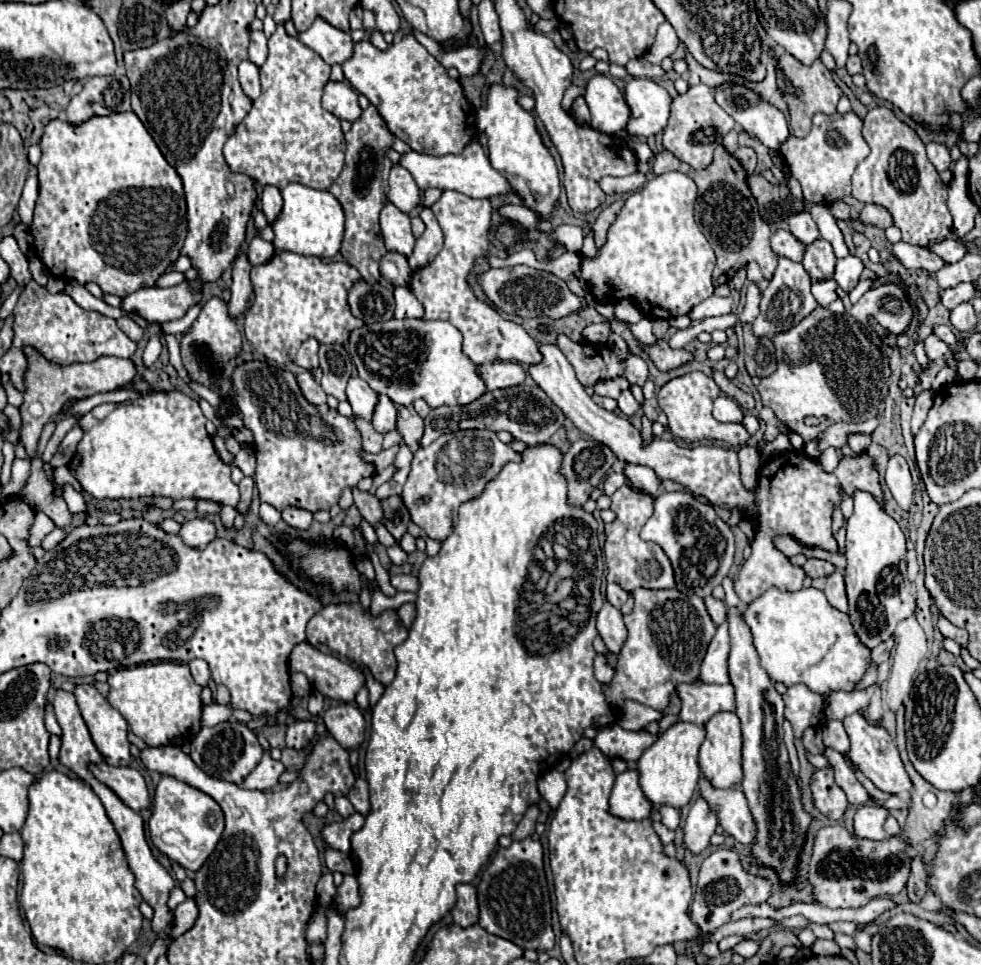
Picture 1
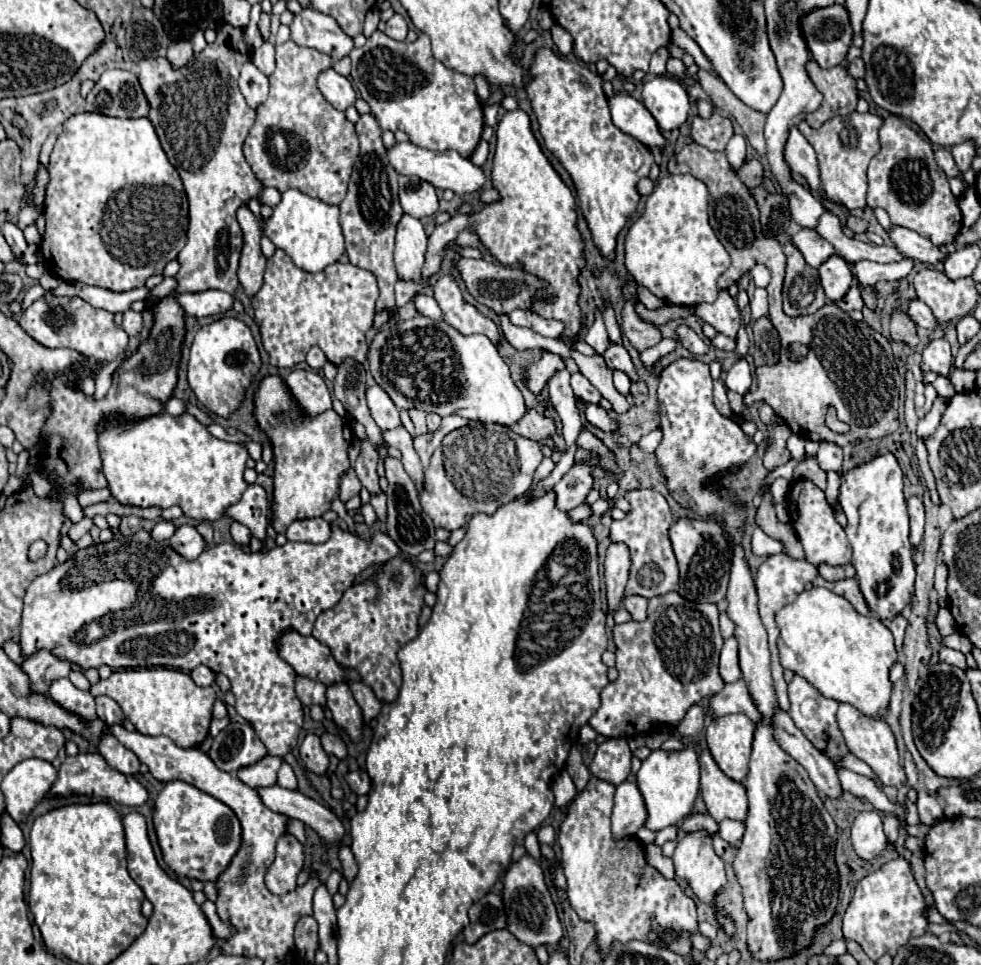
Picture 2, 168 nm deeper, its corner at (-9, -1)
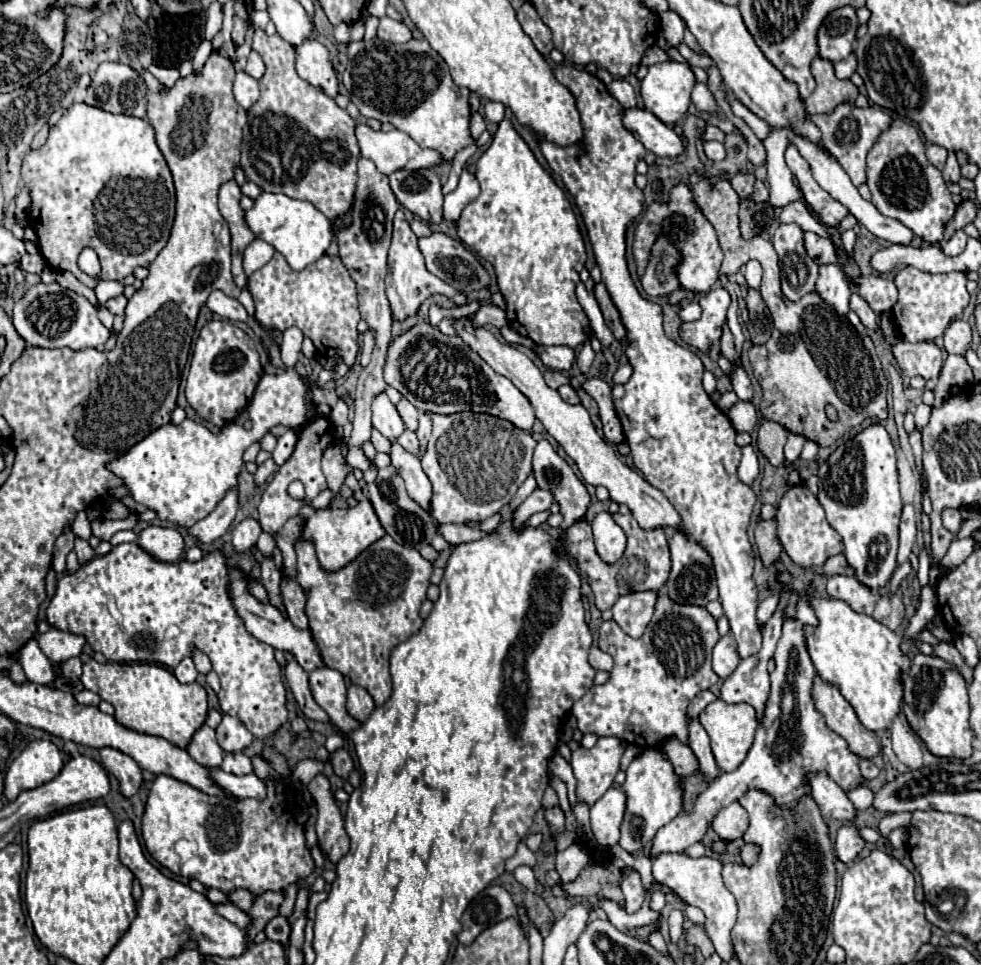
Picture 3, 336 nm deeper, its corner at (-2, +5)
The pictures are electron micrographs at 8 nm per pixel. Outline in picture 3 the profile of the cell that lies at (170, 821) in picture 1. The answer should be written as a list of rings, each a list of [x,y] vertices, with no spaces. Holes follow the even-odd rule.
[[[158,775],[150,787],[146,811],[142,817],[142,837],[146,843],[148,853],[172,873],[180,873],[178,855],[174,853],[174,843],[180,839],[194,839],[198,843],[198,853],[204,859],[202,873],[196,879],[204,887],[216,887],[224,893],[232,889],[248,889],[250,893],[264,893],[264,891],[284,891],[290,883],[304,879],[312,873],[314,861],[310,851],[304,845],[304,829],[294,821],[292,803],[286,797],[274,793],[274,785],[266,781],[268,797],[264,801],[258,799],[242,799],[240,803],[232,797],[212,797],[206,795],[188,783],[182,783],[168,775]]]

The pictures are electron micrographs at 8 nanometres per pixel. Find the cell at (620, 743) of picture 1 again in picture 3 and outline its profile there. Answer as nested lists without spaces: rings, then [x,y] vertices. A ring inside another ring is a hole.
[[[666,739],[662,743],[662,751],[668,755],[668,759],[672,761],[674,769],[684,769],[684,771],[676,771],[678,775],[686,777],[688,773],[698,771],[698,761],[696,761],[692,749],[688,745],[680,743],[678,739]]]

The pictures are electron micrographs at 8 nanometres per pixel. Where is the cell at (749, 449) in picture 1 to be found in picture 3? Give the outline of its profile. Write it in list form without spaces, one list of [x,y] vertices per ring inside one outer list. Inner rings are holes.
[[[774,519],[760,521],[754,529],[754,537],[756,537],[756,545],[758,545],[764,565],[770,565],[772,561],[776,561],[780,557],[782,545],[780,545],[780,537],[778,537],[778,523]]]

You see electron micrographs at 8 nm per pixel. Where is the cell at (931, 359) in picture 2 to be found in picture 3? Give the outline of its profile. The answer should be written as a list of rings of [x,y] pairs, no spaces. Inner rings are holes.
[[[900,341],[892,347],[894,357],[898,361],[898,367],[908,375],[922,375],[924,379],[934,379],[940,375],[942,369],[942,351],[934,341],[922,341],[922,343],[908,343]]]

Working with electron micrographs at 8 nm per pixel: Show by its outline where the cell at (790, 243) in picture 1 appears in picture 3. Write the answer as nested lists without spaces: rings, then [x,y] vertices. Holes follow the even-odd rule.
[[[804,233],[804,247],[818,265],[836,263],[836,251],[830,239],[824,239],[816,233]]]

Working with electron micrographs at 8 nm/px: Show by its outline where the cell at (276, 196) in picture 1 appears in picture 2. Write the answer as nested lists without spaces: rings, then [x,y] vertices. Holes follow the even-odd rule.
[[[267,187],[267,189],[261,191],[261,203],[263,203],[263,205],[275,207],[275,205],[279,203],[279,199],[281,199],[281,193],[279,193],[277,189],[273,189],[273,187]]]

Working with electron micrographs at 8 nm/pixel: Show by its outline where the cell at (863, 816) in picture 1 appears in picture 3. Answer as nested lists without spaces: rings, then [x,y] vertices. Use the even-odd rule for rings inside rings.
[[[842,825],[836,835],[836,853],[842,863],[850,863],[858,857],[858,853],[864,849],[866,841],[860,837],[860,831],[856,825]]]

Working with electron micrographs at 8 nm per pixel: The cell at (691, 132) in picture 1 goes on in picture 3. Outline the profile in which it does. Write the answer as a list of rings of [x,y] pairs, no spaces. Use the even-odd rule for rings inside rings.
[[[706,125],[706,127],[700,131],[700,139],[702,139],[702,141],[712,141],[712,139],[716,139],[716,141],[724,141],[724,131],[720,131],[718,127],[710,127],[710,125]]]

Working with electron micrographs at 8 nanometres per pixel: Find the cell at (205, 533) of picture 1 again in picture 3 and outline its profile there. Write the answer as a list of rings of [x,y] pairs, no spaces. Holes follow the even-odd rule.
[[[146,527],[138,537],[138,545],[148,551],[154,559],[168,563],[180,561],[186,551],[184,537],[172,527]]]

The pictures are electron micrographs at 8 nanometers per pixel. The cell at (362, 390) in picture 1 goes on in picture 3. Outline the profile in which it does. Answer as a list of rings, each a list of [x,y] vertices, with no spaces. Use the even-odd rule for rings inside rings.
[[[384,391],[372,401],[372,425],[388,439],[398,439],[404,433],[404,423]]]

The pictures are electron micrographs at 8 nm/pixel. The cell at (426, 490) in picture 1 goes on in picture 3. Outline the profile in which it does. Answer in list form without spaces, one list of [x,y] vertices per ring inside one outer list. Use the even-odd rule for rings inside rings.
[[[456,413],[456,415],[432,415],[432,437],[428,441],[426,453],[422,455],[422,469],[432,483],[430,515],[436,523],[464,523],[468,519],[482,521],[498,513],[516,495],[518,487],[526,481],[532,471],[532,453],[536,441],[530,433],[514,427],[510,421],[484,415],[484,413]]]

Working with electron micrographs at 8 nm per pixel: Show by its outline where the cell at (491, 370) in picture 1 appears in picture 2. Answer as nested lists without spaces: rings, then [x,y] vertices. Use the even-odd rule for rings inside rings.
[[[543,353],[543,357],[531,365],[527,372],[527,387],[539,395],[543,385],[561,369],[565,369],[565,361],[555,353]]]

